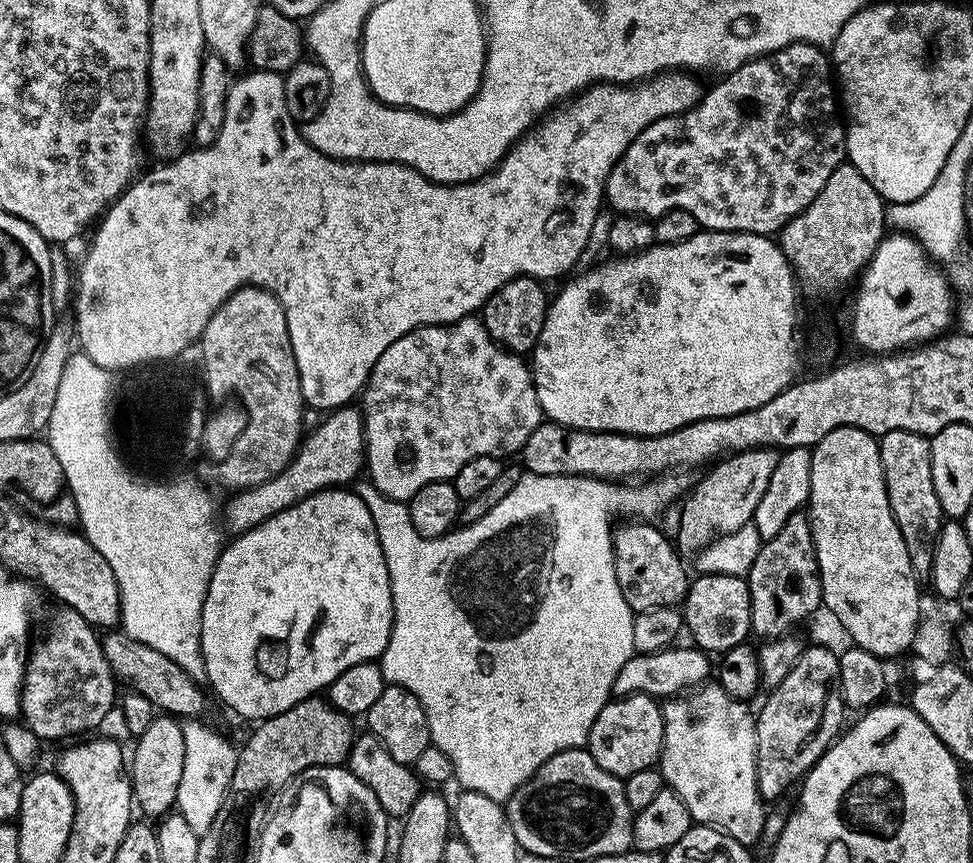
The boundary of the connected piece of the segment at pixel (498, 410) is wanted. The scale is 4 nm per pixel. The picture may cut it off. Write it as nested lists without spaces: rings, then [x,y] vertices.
[[[473,314],[462,318],[453,324],[435,324],[434,326],[422,326],[410,330],[410,334],[402,334],[398,342],[390,342],[382,353],[382,358],[374,362],[372,372],[368,376],[368,382],[362,389],[362,415],[364,418],[364,451],[366,453],[366,476],[372,485],[381,492],[383,496],[389,496],[401,502],[411,500],[422,486],[426,486],[435,480],[451,481],[470,462],[470,458],[479,456],[499,456],[507,458],[511,452],[519,453],[526,446],[526,438],[534,434],[534,430],[542,423],[542,413],[536,387],[532,381],[531,367],[526,363],[523,355],[510,352],[496,341],[490,338],[483,319]]]

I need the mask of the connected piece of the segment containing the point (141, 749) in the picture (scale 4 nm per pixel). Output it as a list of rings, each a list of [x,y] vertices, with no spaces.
[[[171,714],[153,715],[150,726],[146,726],[140,736],[135,737],[136,749],[130,752],[130,779],[132,781],[132,799],[135,807],[148,816],[163,818],[176,808],[178,782],[182,782],[182,762],[186,762],[186,742],[182,742],[182,723]]]

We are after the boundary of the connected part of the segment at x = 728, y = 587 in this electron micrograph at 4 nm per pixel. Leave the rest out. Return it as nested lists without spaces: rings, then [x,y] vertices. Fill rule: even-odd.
[[[730,574],[697,575],[689,583],[688,593],[682,605],[684,627],[692,635],[691,643],[700,651],[709,654],[723,654],[734,646],[745,643],[752,632],[750,614],[750,590],[747,579]],[[716,652],[716,653],[715,653]]]

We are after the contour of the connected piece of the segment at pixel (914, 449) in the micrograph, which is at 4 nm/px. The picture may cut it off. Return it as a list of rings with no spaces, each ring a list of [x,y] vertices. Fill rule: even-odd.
[[[890,430],[885,436],[879,437],[878,443],[890,510],[898,522],[898,530],[902,530],[910,562],[917,573],[931,573],[932,555],[945,514],[940,509],[938,494],[934,494],[932,446],[929,437],[919,436],[910,430]]]

